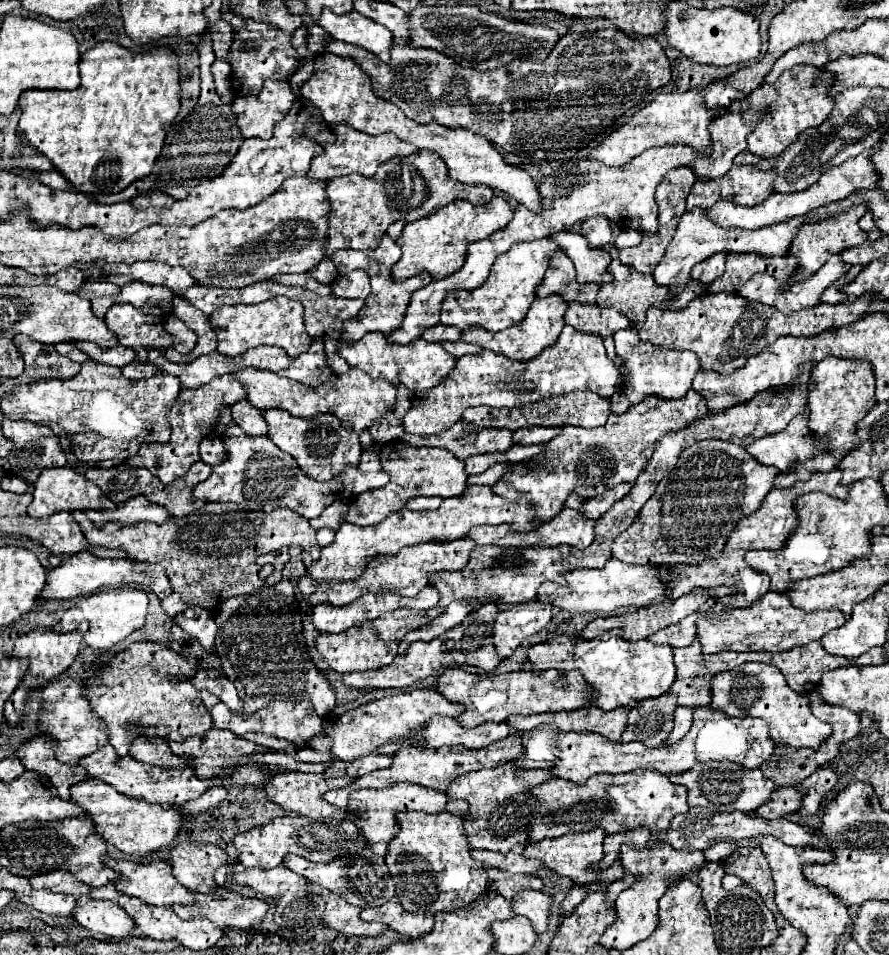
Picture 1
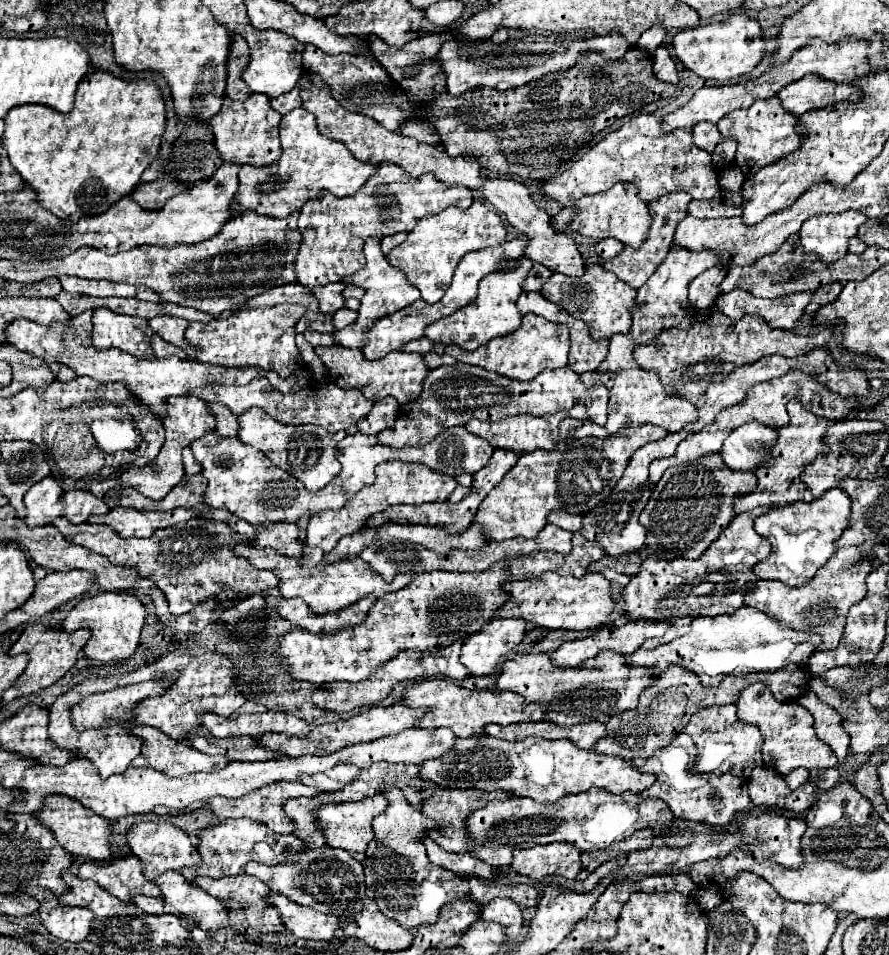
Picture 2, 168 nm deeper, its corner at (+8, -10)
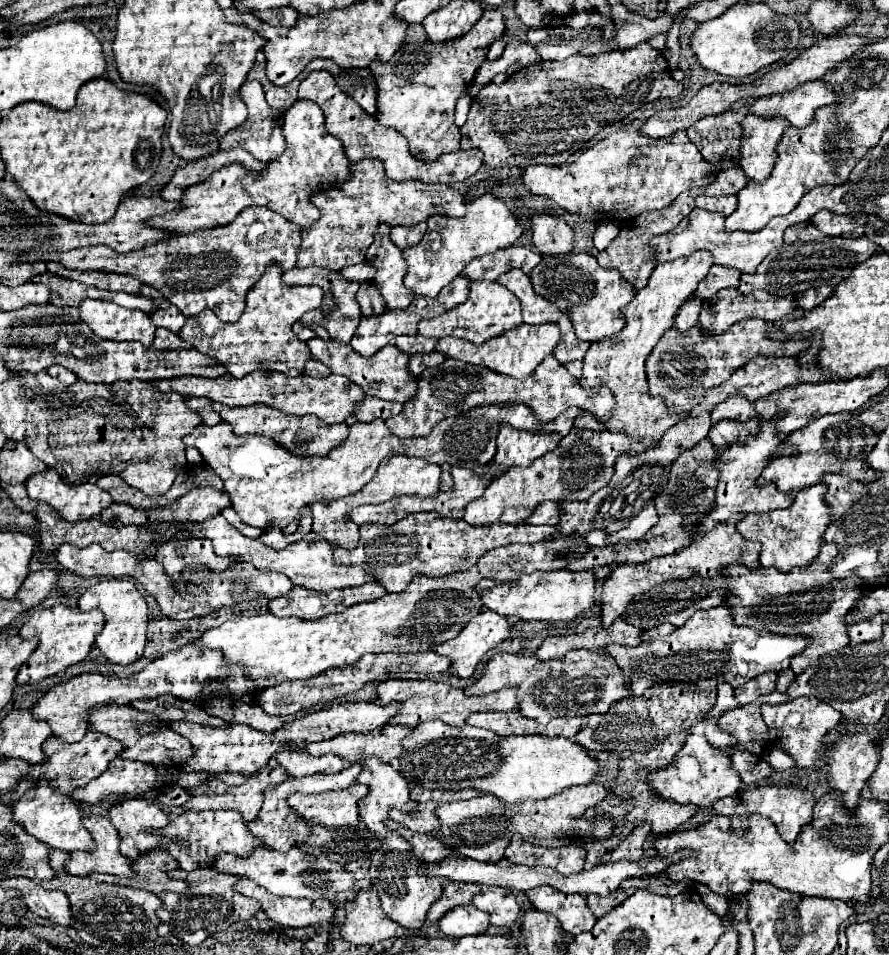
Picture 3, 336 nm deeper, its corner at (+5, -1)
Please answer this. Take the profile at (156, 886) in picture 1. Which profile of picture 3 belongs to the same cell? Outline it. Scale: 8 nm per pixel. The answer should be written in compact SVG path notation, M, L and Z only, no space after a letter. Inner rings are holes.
M85 815L85 827L95 839L95 849L91 851L73 851L71 859L65 863L65 869L71 875L91 875L91 873L111 873L119 877L133 877L131 861L125 859L119 851L119 831L107 817Z

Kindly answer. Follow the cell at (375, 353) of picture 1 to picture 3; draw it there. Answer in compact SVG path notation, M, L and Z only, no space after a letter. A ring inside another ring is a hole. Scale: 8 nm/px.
M313 337L307 341L307 345L311 349L313 359L319 359L321 363L325 363L331 369L331 373L349 377L353 383L357 383L365 391L365 395L405 403L417 393L417 379L411 377L409 367L407 367L409 355L405 355L405 351L397 351L395 345L385 345L381 351L377 351L377 355L369 359L361 357L357 351L353 351L353 347L345 343L337 343L333 339L325 341L321 337Z

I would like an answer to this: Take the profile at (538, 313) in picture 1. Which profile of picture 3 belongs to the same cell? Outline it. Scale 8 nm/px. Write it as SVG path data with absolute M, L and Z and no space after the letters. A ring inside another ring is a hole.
M523 323L521 327L515 327L513 331L507 331L505 335L499 335L497 339L489 339L489 343L483 343L479 347L471 345L465 339L441 337L435 349L443 351L447 357L455 357L465 363L479 363L489 367L491 371L523 379L523 377L529 377L545 357L553 355L553 351L557 349L559 337L561 337L561 329L557 327L557 323L541 323L541 325Z

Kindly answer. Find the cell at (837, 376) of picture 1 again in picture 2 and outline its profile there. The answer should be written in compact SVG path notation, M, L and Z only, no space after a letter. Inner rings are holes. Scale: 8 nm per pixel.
M790 400L790 404L786 406L788 414L790 414L790 424L778 430L778 438L774 442L774 446L770 446L770 454L766 458L766 464L762 468L756 468L754 474L758 478L758 486L740 498L734 498L732 510L734 516L748 512L756 506L768 506L768 508L784 508L790 506L798 500L804 500L806 494L806 486L800 484L800 472L804 472L804 468L814 462L814 458L822 452L826 452L826 444L824 444L824 432L826 428L832 424L832 420L826 418L818 418L812 412L806 412L802 408L802 404L798 404L798 400Z

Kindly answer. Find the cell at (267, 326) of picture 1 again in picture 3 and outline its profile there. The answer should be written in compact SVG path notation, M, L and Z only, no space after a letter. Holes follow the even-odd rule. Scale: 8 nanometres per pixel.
M279 267L267 269L265 277L249 291L247 305L239 321L223 323L213 315L213 311L205 309L197 313L197 317L189 317L185 327L179 331L179 337L185 345L217 359L233 377L243 377L255 369L279 371L291 377L303 373L303 365L309 359L309 349L305 341L299 341L293 333L293 323L301 319L303 313L319 309L323 291L321 287L289 287L281 281L283 271Z

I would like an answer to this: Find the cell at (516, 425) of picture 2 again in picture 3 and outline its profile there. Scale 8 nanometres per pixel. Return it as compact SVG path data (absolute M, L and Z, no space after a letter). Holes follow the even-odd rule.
M501 423L501 431L497 433L497 455L493 457L493 471L501 475L513 465L527 467L533 459L553 451L561 437L541 435L537 431L517 431L507 423Z

